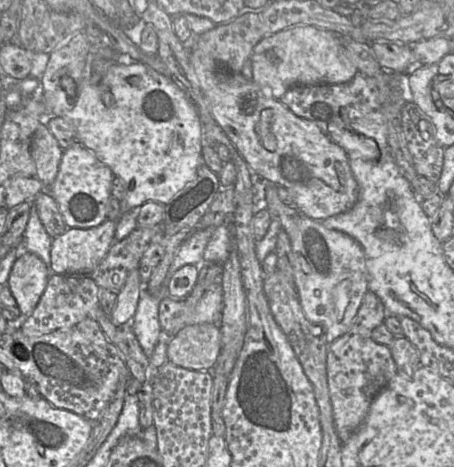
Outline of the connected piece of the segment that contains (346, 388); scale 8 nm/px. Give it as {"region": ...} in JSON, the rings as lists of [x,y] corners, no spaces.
{"region":[[[368,290],[349,330],[328,345],[327,377],[333,419],[339,438],[346,442],[363,424],[376,396],[397,374],[397,367],[388,346],[371,338],[374,328],[383,323],[386,308],[379,297]]]}

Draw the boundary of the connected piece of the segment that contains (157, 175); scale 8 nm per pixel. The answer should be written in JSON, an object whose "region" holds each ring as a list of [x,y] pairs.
{"region":[[[113,64],[98,82],[90,81],[89,75],[89,79],[82,81],[75,106],[63,118],[74,124],[78,142],[107,165],[114,176],[126,182],[128,188],[125,198],[121,200],[121,215],[148,202],[167,204],[196,176],[202,133],[195,106],[173,80],[145,64]]]}

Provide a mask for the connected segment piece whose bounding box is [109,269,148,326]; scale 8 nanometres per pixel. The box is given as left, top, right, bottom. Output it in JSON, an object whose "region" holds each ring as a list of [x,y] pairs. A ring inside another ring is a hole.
{"region":[[[138,269],[129,273],[123,287],[117,293],[117,300],[109,316],[116,326],[121,326],[129,320],[133,320],[141,289],[148,290],[140,282]]]}

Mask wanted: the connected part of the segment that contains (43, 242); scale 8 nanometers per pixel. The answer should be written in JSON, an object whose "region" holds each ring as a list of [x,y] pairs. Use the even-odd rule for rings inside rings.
{"region":[[[33,207],[23,233],[21,248],[26,252],[37,255],[49,268],[50,276],[52,275],[50,260],[52,239],[46,232]]]}

